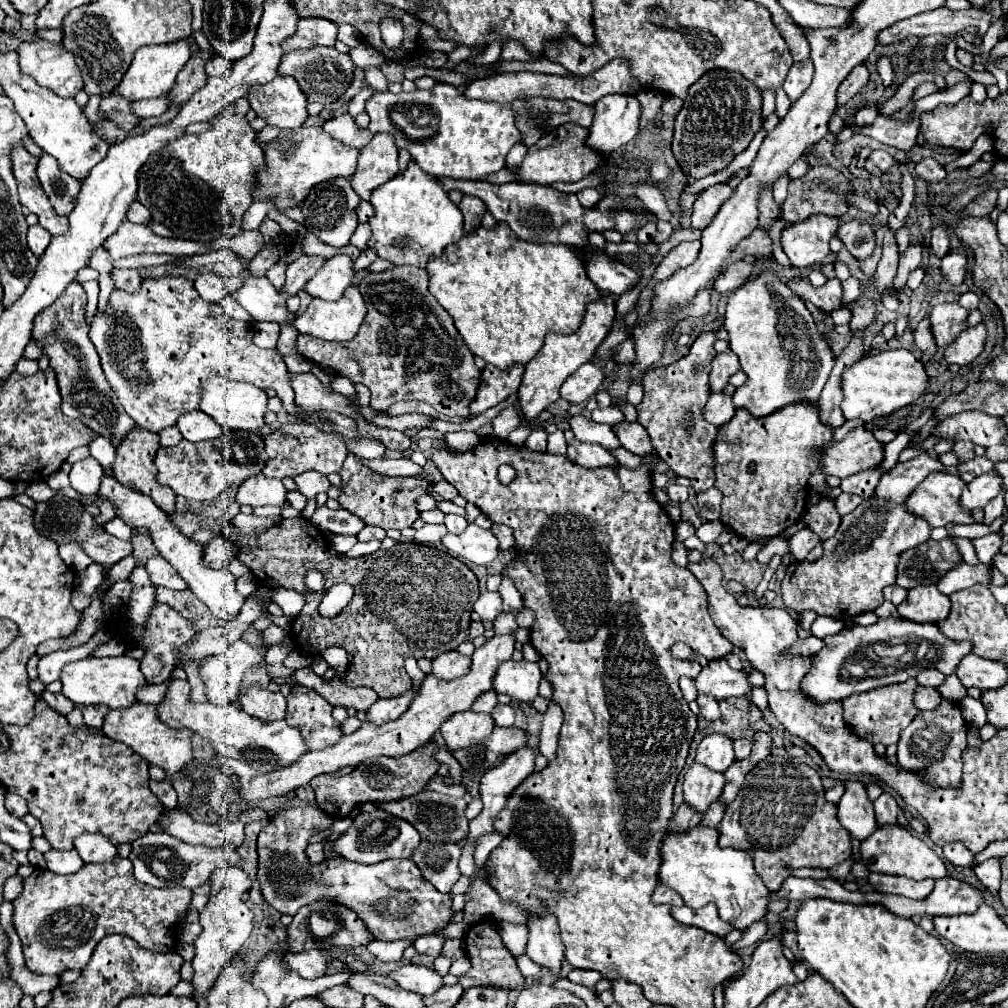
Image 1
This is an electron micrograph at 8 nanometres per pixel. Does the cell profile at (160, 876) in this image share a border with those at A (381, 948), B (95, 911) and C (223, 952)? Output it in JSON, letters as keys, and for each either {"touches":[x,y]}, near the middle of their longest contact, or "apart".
{"A":"apart","B":{"touches":[153,885]},"C":{"touches":[222,867]}}

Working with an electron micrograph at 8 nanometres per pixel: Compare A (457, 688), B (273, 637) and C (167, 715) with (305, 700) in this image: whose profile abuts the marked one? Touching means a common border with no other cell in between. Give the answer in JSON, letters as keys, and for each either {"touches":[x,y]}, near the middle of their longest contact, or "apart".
{"A":{"touches":[325,747]},"B":"apart","C":{"touches":[298,730]}}

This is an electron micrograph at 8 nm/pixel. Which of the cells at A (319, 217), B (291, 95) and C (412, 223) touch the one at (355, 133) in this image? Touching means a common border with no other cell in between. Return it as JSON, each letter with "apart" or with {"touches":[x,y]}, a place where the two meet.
{"A":"apart","B":"apart","C":"apart"}

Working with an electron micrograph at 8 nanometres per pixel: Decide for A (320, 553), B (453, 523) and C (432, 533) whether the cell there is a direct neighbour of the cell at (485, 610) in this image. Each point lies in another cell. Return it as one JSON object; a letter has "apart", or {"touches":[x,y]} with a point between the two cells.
{"A":{"touches":[475,600]},"B":"apart","C":"apart"}

